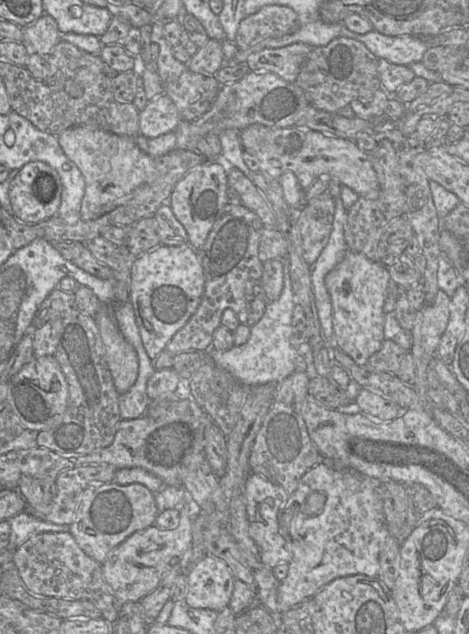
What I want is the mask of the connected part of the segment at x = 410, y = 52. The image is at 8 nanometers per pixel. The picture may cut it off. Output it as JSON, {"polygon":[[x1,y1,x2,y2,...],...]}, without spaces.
{"polygon":[[343,25,342,36,362,42,378,59,386,59,398,65,421,62,428,48,434,45,433,38,413,35,388,36,372,30,358,34]]}

